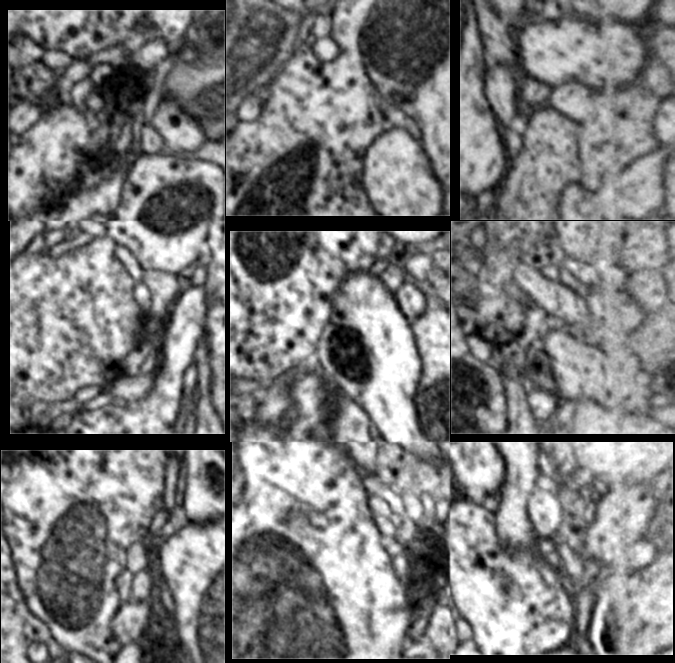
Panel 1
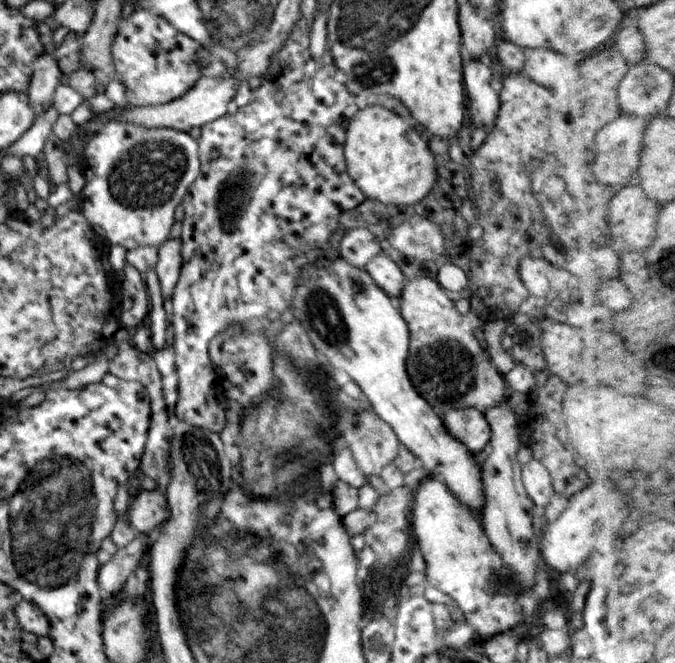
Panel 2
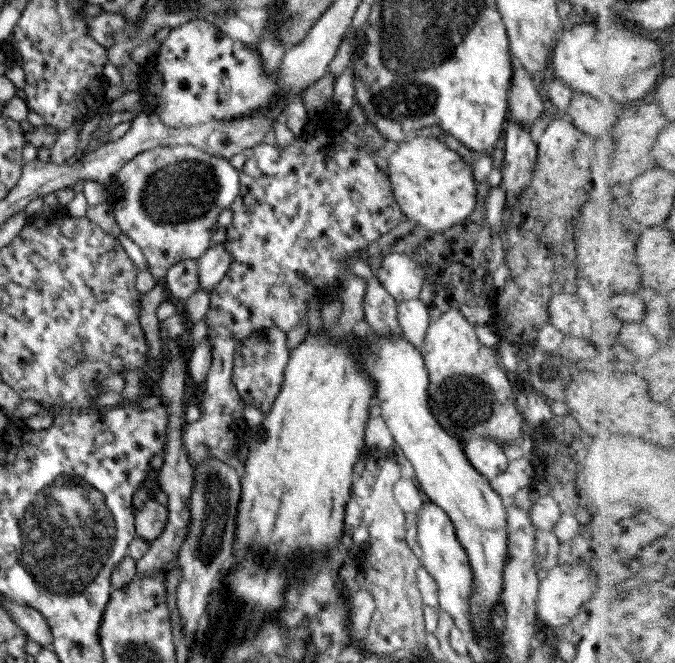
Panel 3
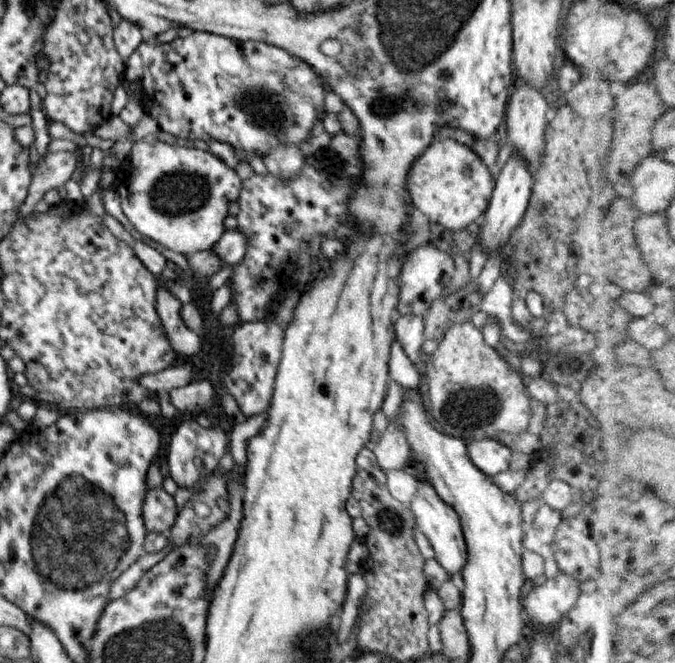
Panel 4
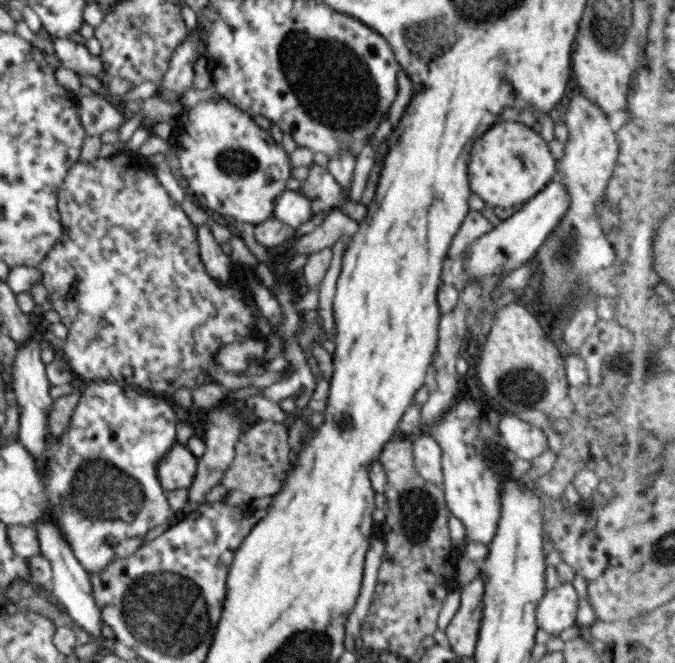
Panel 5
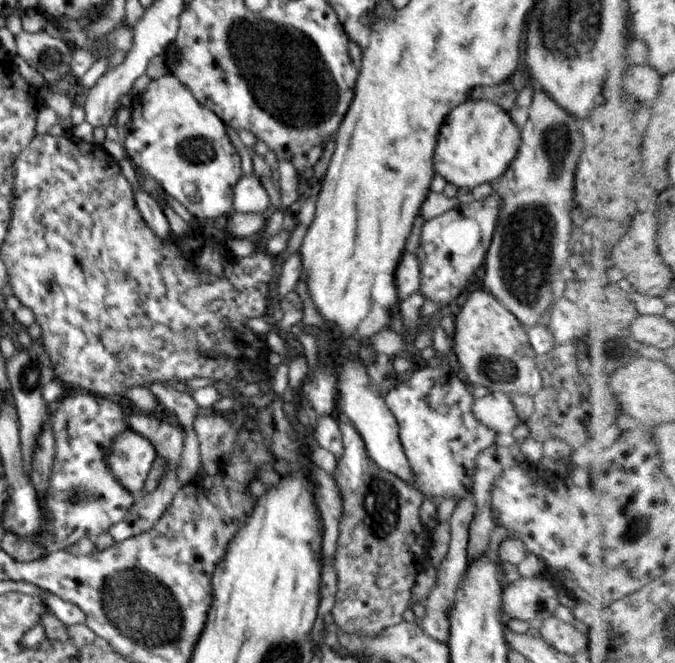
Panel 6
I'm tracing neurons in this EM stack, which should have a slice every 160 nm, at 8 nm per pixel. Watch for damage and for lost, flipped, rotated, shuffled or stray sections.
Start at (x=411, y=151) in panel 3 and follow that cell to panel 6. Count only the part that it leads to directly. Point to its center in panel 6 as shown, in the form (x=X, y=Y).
(x=478, y=142)

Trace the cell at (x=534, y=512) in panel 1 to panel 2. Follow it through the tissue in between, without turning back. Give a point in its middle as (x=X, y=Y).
(x=537, y=478)

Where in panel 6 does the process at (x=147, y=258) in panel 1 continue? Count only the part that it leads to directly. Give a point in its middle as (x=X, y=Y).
(x=184, y=148)

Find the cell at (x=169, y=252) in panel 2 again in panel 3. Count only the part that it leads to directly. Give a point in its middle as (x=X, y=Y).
(x=212, y=265)

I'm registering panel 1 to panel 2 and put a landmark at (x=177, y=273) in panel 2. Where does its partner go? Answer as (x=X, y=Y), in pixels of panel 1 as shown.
(x=217, y=300)

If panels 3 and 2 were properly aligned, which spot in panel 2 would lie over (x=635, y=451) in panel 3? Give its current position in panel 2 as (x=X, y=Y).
(x=625, y=407)

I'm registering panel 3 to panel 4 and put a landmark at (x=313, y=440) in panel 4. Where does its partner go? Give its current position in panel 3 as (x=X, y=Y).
(x=322, y=438)

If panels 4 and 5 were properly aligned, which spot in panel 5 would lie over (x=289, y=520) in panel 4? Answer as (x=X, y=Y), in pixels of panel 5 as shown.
(x=311, y=498)

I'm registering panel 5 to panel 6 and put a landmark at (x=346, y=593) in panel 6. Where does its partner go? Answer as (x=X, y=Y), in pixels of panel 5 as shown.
(x=377, y=606)

